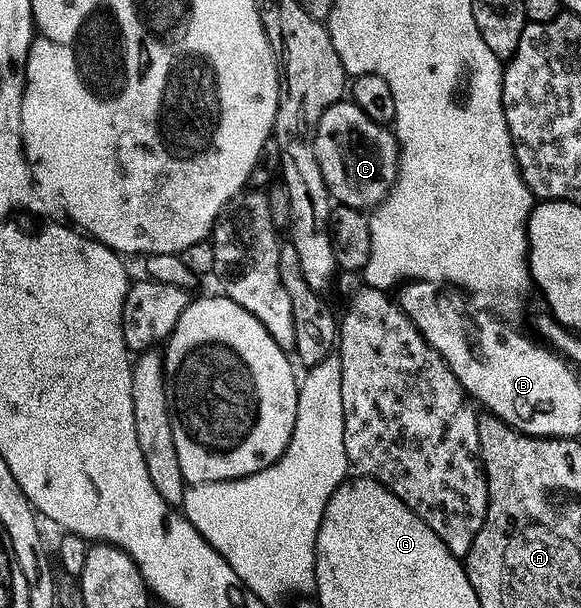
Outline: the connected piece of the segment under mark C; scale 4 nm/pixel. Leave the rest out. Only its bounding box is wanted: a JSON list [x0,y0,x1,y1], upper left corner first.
[317,101,401,212]

